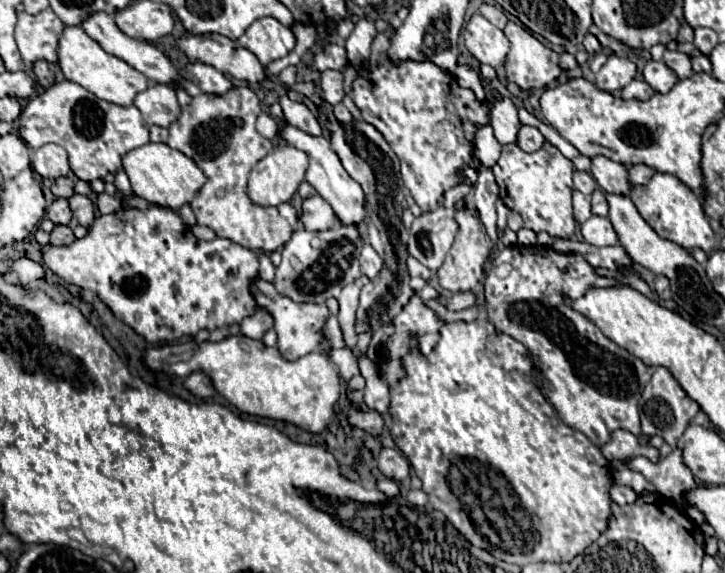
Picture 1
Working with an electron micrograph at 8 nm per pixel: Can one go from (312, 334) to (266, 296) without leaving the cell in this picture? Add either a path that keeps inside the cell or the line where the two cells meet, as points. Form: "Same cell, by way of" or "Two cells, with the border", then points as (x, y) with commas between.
Same cell, by way of (288, 317)

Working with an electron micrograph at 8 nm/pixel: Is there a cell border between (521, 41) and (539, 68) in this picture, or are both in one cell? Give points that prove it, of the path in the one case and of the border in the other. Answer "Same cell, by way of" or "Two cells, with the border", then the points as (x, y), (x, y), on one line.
Same cell, by way of (528, 55)

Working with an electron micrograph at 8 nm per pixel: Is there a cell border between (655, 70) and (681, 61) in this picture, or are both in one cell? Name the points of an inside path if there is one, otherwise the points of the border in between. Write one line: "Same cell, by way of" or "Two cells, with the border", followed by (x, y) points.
Two cells, with the border (662, 59), (676, 73), (679, 80)

